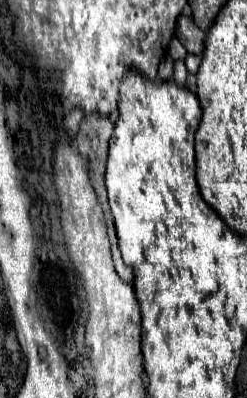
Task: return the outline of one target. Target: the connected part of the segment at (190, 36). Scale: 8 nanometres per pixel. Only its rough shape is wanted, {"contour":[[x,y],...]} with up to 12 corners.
{"contour":[[179,17],[177,39],[193,55],[203,53],[205,33],[191,17]]}

